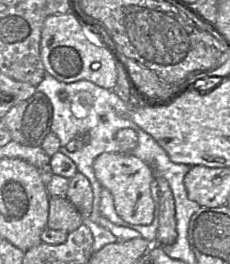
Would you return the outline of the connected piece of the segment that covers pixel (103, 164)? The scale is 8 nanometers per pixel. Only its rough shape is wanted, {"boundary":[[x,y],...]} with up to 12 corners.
{"boundary":[[102,153],[93,170],[116,213],[152,222],[154,172],[132,155]]}

